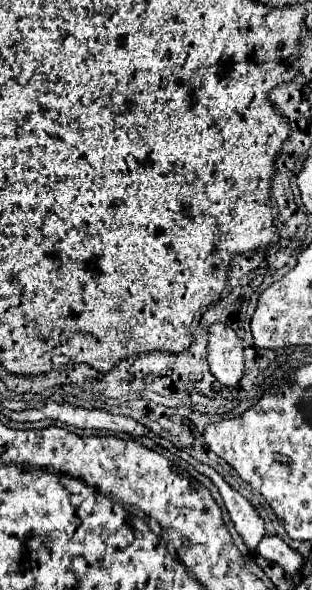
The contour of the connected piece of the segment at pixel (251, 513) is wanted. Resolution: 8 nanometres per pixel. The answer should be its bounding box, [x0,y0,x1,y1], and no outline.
[168,445,265,550]

